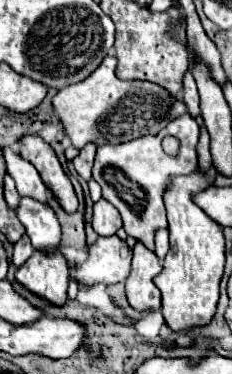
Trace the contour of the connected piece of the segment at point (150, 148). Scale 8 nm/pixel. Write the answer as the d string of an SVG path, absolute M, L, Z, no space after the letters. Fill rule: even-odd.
M191 114L179 116L175 122L169 122L159 134L155 136L141 136L123 144L105 144L97 148L93 178L103 190L103 198L109 200L123 216L123 228L135 240L145 242L147 248L155 248L155 232L159 228L167 228L167 214L163 206L163 186L167 184L169 176L175 174L189 174L189 170L197 168L197 146L199 140L199 126L191 118ZM163 136L175 136L181 142L179 156L167 156L161 148ZM127 178L135 182L143 190L143 200L139 202L139 194L135 194L135 184L127 184Z

